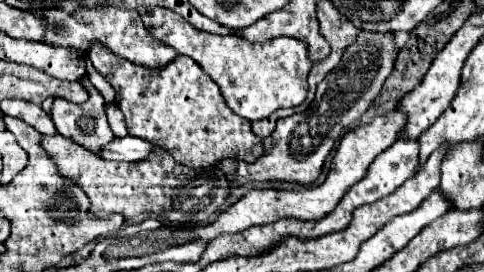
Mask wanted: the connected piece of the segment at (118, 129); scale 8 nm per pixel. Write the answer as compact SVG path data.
M108 104L108 106L106 106L106 114L108 114L108 124L110 124L110 128L112 128L114 136L116 136L116 138L126 136L126 134L128 134L128 130L126 130L126 124L124 124L122 110L118 110L118 106L116 106L116 104Z

